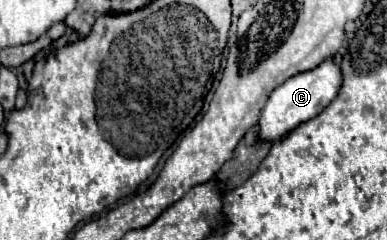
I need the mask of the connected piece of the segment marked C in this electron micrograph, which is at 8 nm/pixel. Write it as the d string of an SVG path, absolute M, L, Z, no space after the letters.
M333 58L323 60L313 70L299 72L299 74L291 76L289 80L285 80L281 86L277 86L271 92L267 104L265 104L263 112L261 112L261 118L259 118L259 128L261 128L259 136L263 140L275 142L281 136L285 136L285 132L291 132L297 124L301 124L305 120L311 120L313 116L317 116L339 94L341 82L343 82L343 74L341 74L339 64Z

